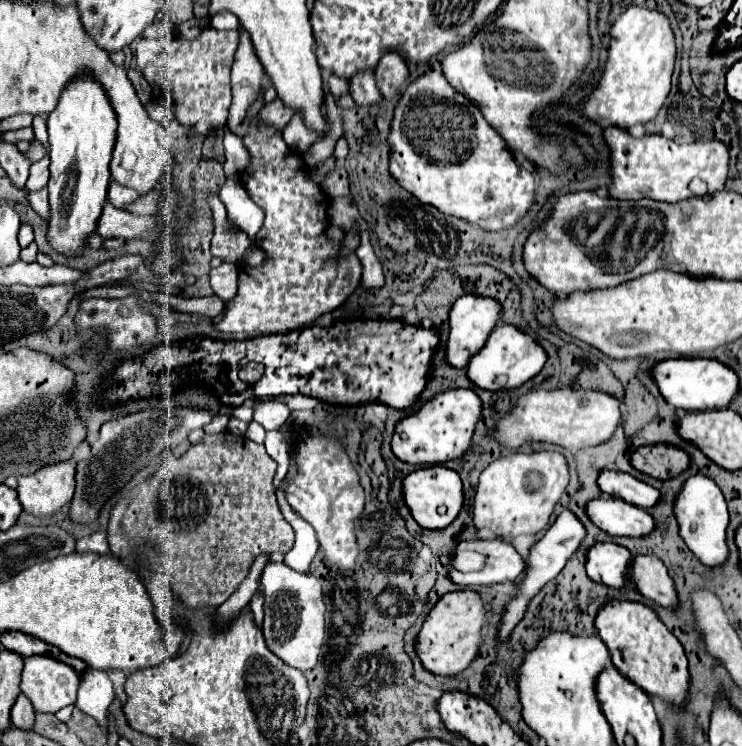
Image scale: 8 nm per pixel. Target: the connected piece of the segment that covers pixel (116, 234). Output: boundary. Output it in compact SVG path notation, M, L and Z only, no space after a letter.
M108 200L104 204L100 222L98 222L98 234L102 238L124 238L124 240L134 240L154 228L156 216L134 216L126 210L114 208Z

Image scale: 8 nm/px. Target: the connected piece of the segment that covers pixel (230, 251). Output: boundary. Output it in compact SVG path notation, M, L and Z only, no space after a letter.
M210 196L210 206L212 206L212 212L214 212L214 236L212 236L212 256L218 256L222 258L224 262L230 262L230 264L236 264L244 258L244 252L252 246L250 238L246 236L246 232L238 230L234 232L234 228L228 224L228 216L226 216L226 208L224 204L220 202L218 196Z

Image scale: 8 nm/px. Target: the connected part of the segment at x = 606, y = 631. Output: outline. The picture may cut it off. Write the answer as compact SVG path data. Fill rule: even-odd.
M610 600L596 612L596 632L610 650L612 664L632 678L648 694L656 694L670 704L682 704L688 686L688 660L678 638L660 622L656 612L640 602Z

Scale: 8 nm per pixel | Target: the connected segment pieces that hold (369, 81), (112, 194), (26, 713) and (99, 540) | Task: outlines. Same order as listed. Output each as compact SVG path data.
M362 70L362 72L354 74L348 80L348 86L350 86L350 96L360 106L368 106L372 102L380 102L382 100L372 70Z
M110 182L110 188L108 188L108 200L112 204L128 204L132 200L138 198L138 192L136 190L130 190L130 188L124 188L120 186L118 182Z
M20 694L20 698L16 700L14 708L12 708L12 726L18 728L18 730L32 730L34 728L34 708L32 704L28 702L28 698L24 698Z
M94 532L90 536L78 538L76 540L76 552L96 552L96 554L106 554L108 544L106 544L106 532Z

